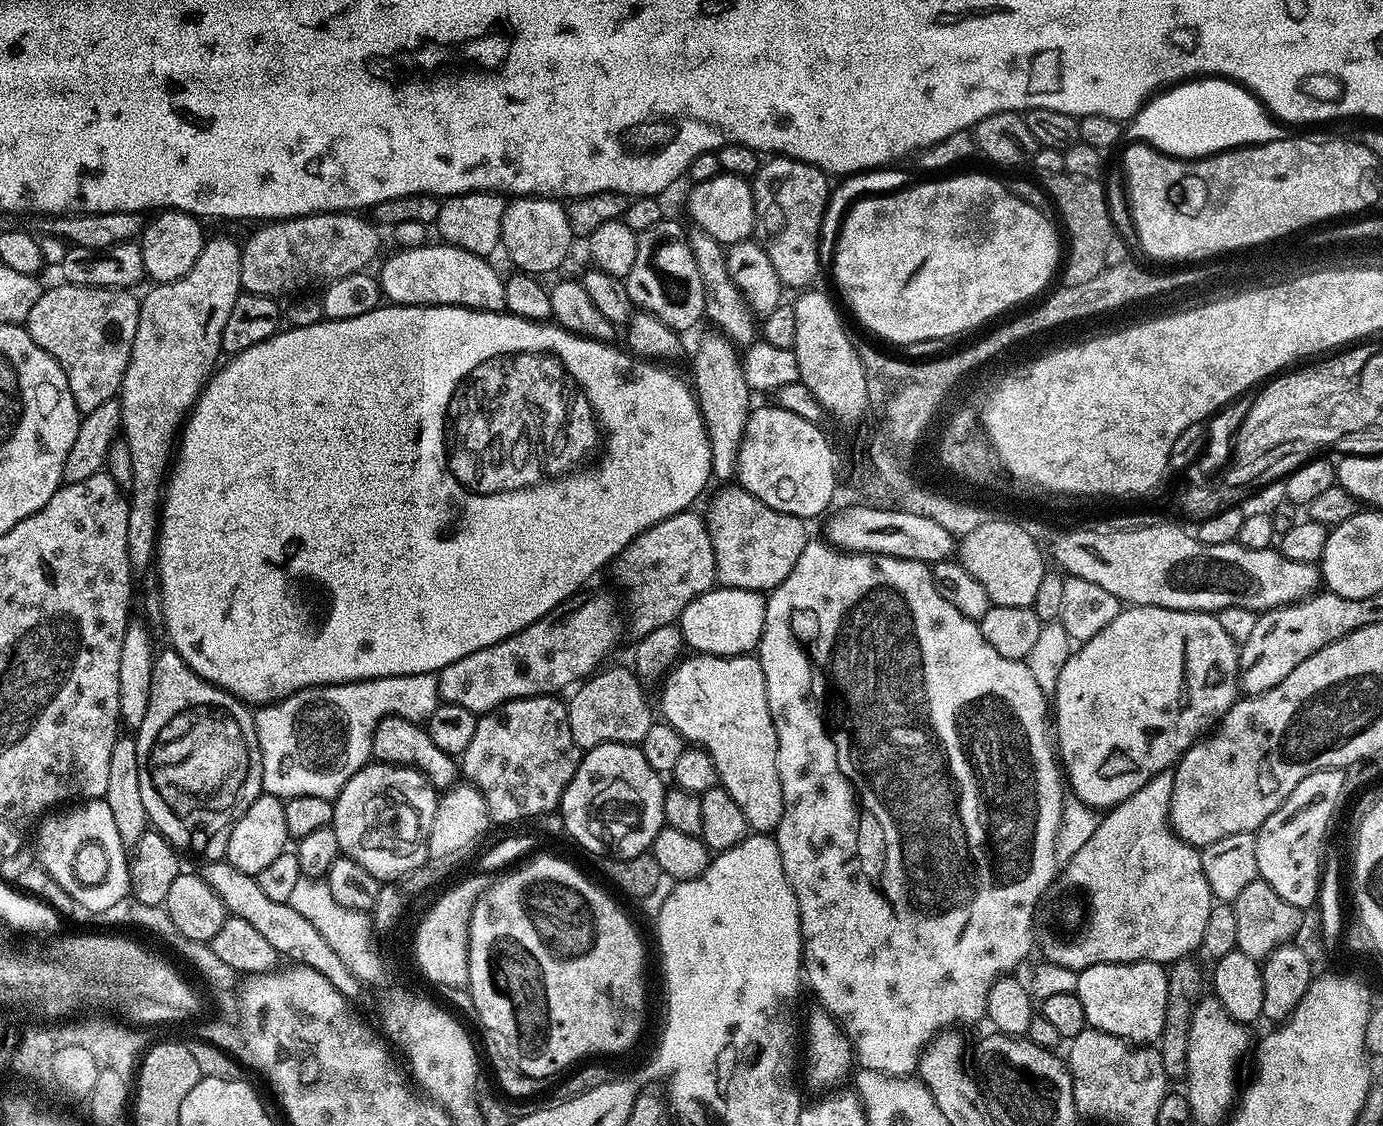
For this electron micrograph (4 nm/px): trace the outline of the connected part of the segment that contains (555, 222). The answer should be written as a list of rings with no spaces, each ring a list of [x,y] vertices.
[[[522,196],[513,199],[502,214],[502,252],[512,259],[512,268],[529,274],[552,272],[564,264],[574,237],[567,207],[547,196]]]

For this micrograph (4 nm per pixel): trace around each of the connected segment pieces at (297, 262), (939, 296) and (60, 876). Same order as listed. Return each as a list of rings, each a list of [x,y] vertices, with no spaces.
[[[317,212],[315,216],[261,223],[257,227],[260,229],[242,244],[243,291],[281,298],[291,292],[304,294],[309,291],[307,288],[319,289],[338,278],[365,271],[380,252],[381,229],[364,216],[367,215],[356,212]]]
[[[968,172],[965,176],[952,176],[949,180],[940,180],[944,178],[928,178],[925,184],[913,183],[909,187],[901,188],[899,191],[890,192],[887,195],[866,195],[861,199],[856,200],[844,215],[843,224],[840,225],[839,236],[836,237],[835,252],[832,255],[832,263],[830,271],[836,275],[836,284],[840,287],[840,292],[844,295],[844,300],[848,303],[848,308],[873,332],[876,336],[881,336],[884,340],[889,340],[892,344],[924,344],[927,340],[944,340],[947,336],[960,336],[963,332],[972,332],[979,324],[984,324],[987,320],[992,320],[995,316],[1000,316],[1003,312],[1011,310],[1015,304],[1024,304],[1027,300],[1035,301],[1040,291],[1047,286],[1052,280],[1052,275],[1057,275],[1058,269],[1062,264],[1062,236],[1056,233],[1056,228],[1047,219],[1045,213],[1034,210],[1034,206],[1030,206],[1026,202],[1022,202],[1022,198],[1018,198],[1012,193],[1011,187],[1007,183],[999,184],[992,176],[983,176],[980,172]]]
[[[104,799],[85,800],[67,810],[45,815],[39,821],[35,836],[40,867],[48,871],[50,878],[54,878],[70,898],[82,905],[85,913],[107,910],[130,895],[129,853],[118,835],[114,814]]]

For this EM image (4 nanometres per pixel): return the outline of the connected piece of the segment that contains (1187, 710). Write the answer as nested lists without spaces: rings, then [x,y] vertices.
[[[1145,604],[1125,607],[1114,618],[1114,622],[1110,622],[1110,626],[1098,630],[1098,634],[1094,634],[1094,638],[1083,641],[1071,653],[1058,676],[1057,688],[1054,693],[1054,744],[1058,749],[1058,760],[1062,765],[1062,772],[1066,777],[1066,784],[1071,795],[1073,792],[1072,796],[1077,801],[1091,809],[1109,810],[1116,804],[1121,804],[1126,798],[1130,798],[1130,794],[1142,790],[1142,786],[1146,786],[1146,782],[1150,782],[1159,772],[1169,771],[1184,755],[1184,751],[1192,747],[1209,730],[1215,729],[1220,719],[1236,703],[1242,692],[1240,687],[1241,671],[1238,641],[1230,638],[1230,634],[1226,634],[1226,630],[1222,630],[1219,615],[1210,612],[1187,612],[1173,608],[1159,608]]]

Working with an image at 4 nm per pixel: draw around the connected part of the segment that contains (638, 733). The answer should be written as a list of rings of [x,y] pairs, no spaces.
[[[631,667],[607,668],[589,676],[571,693],[572,700],[567,701],[570,734],[574,734],[574,742],[581,750],[603,744],[639,745],[654,722],[654,708],[644,697],[641,677]]]

